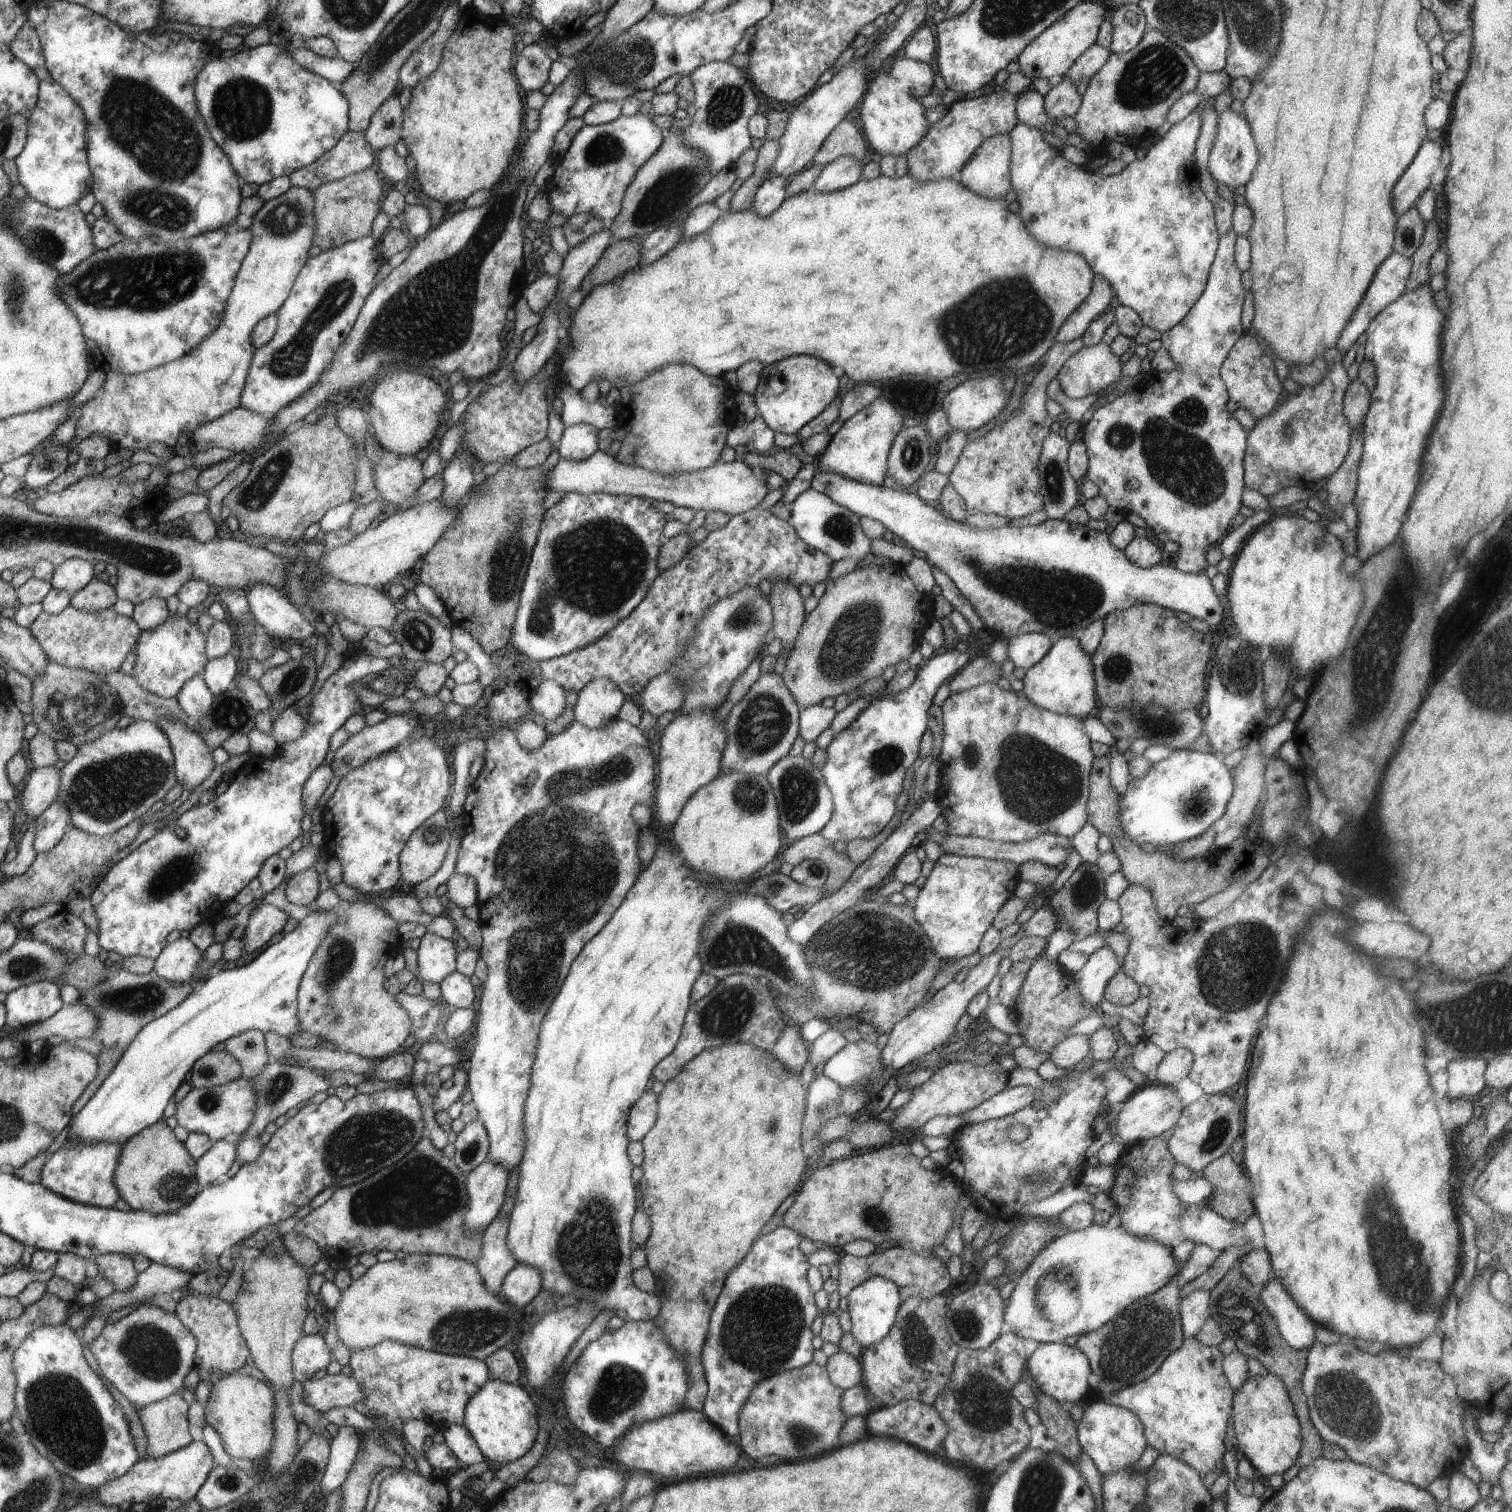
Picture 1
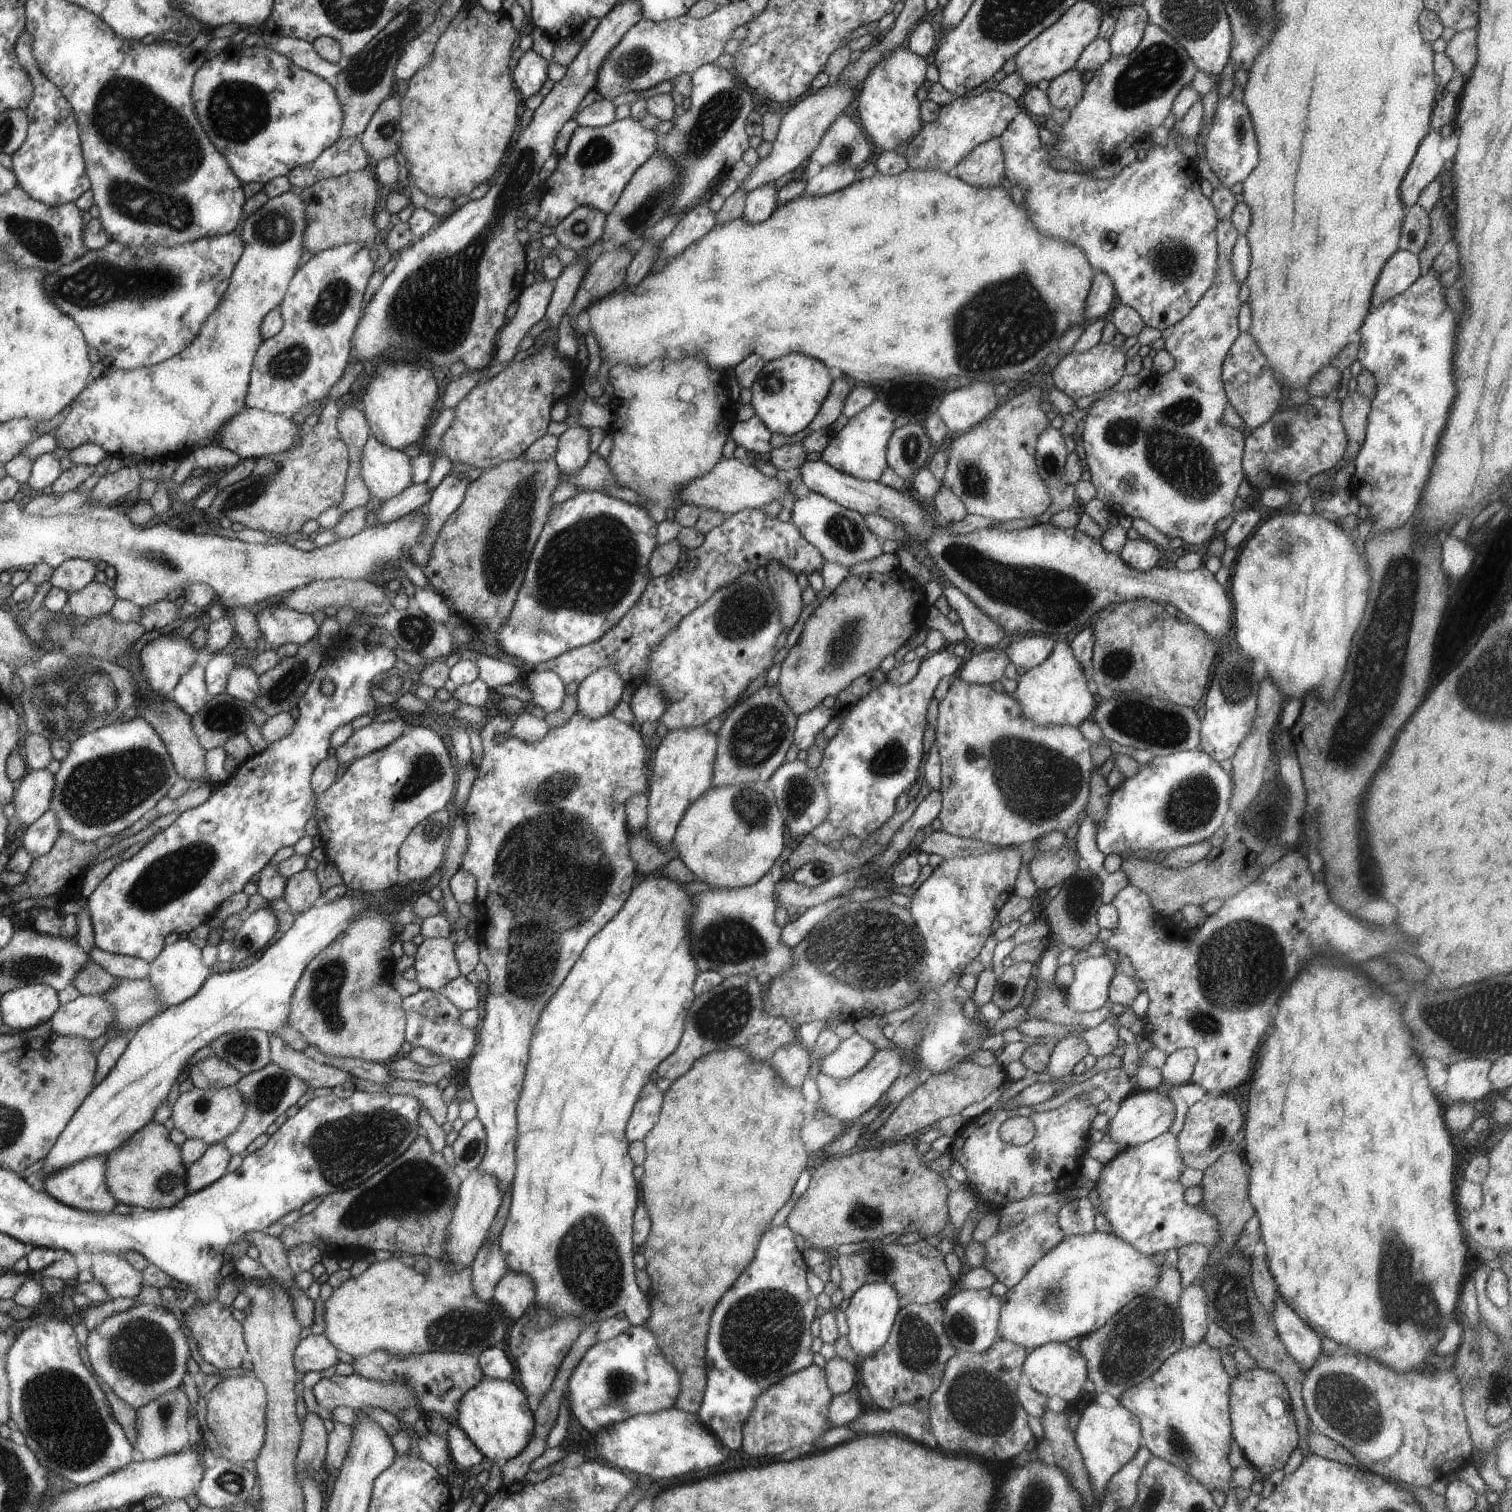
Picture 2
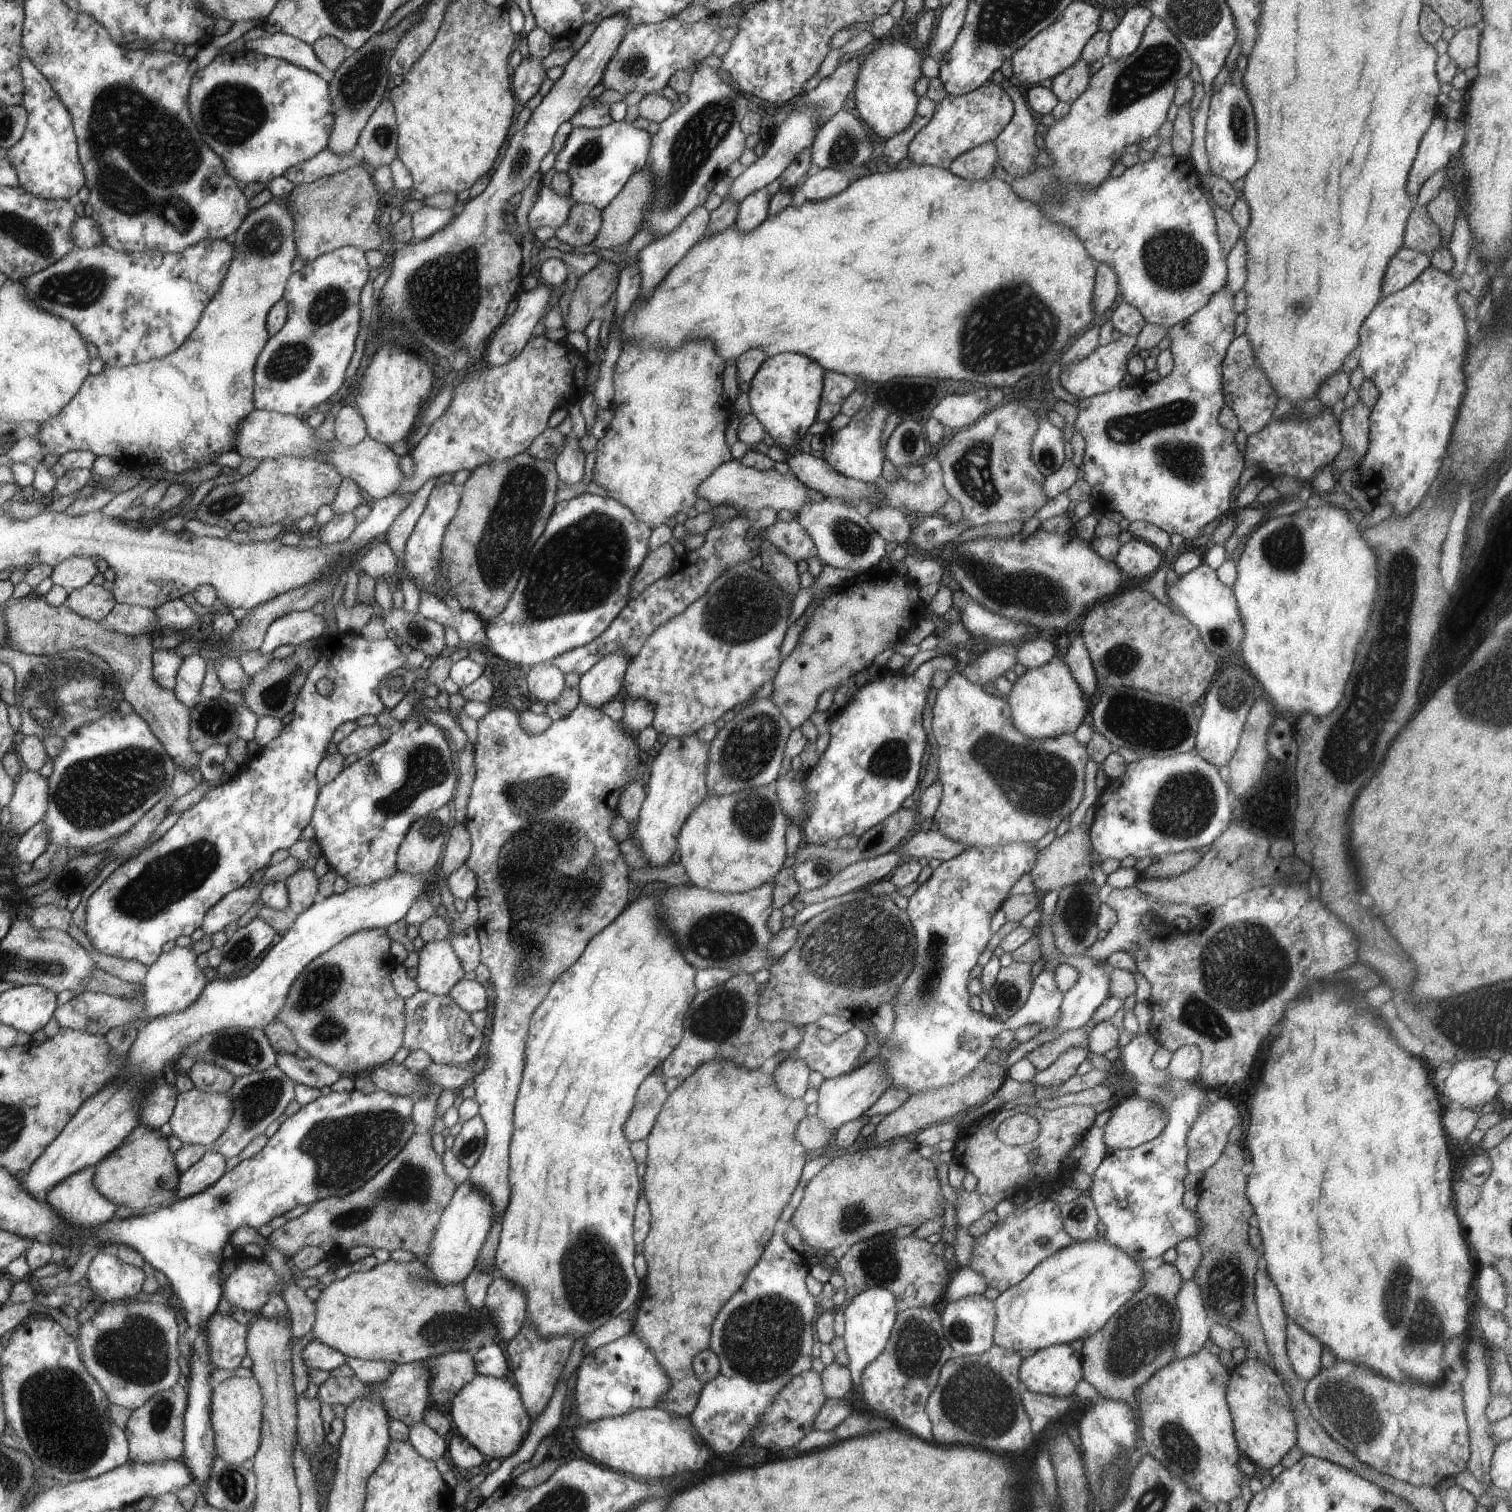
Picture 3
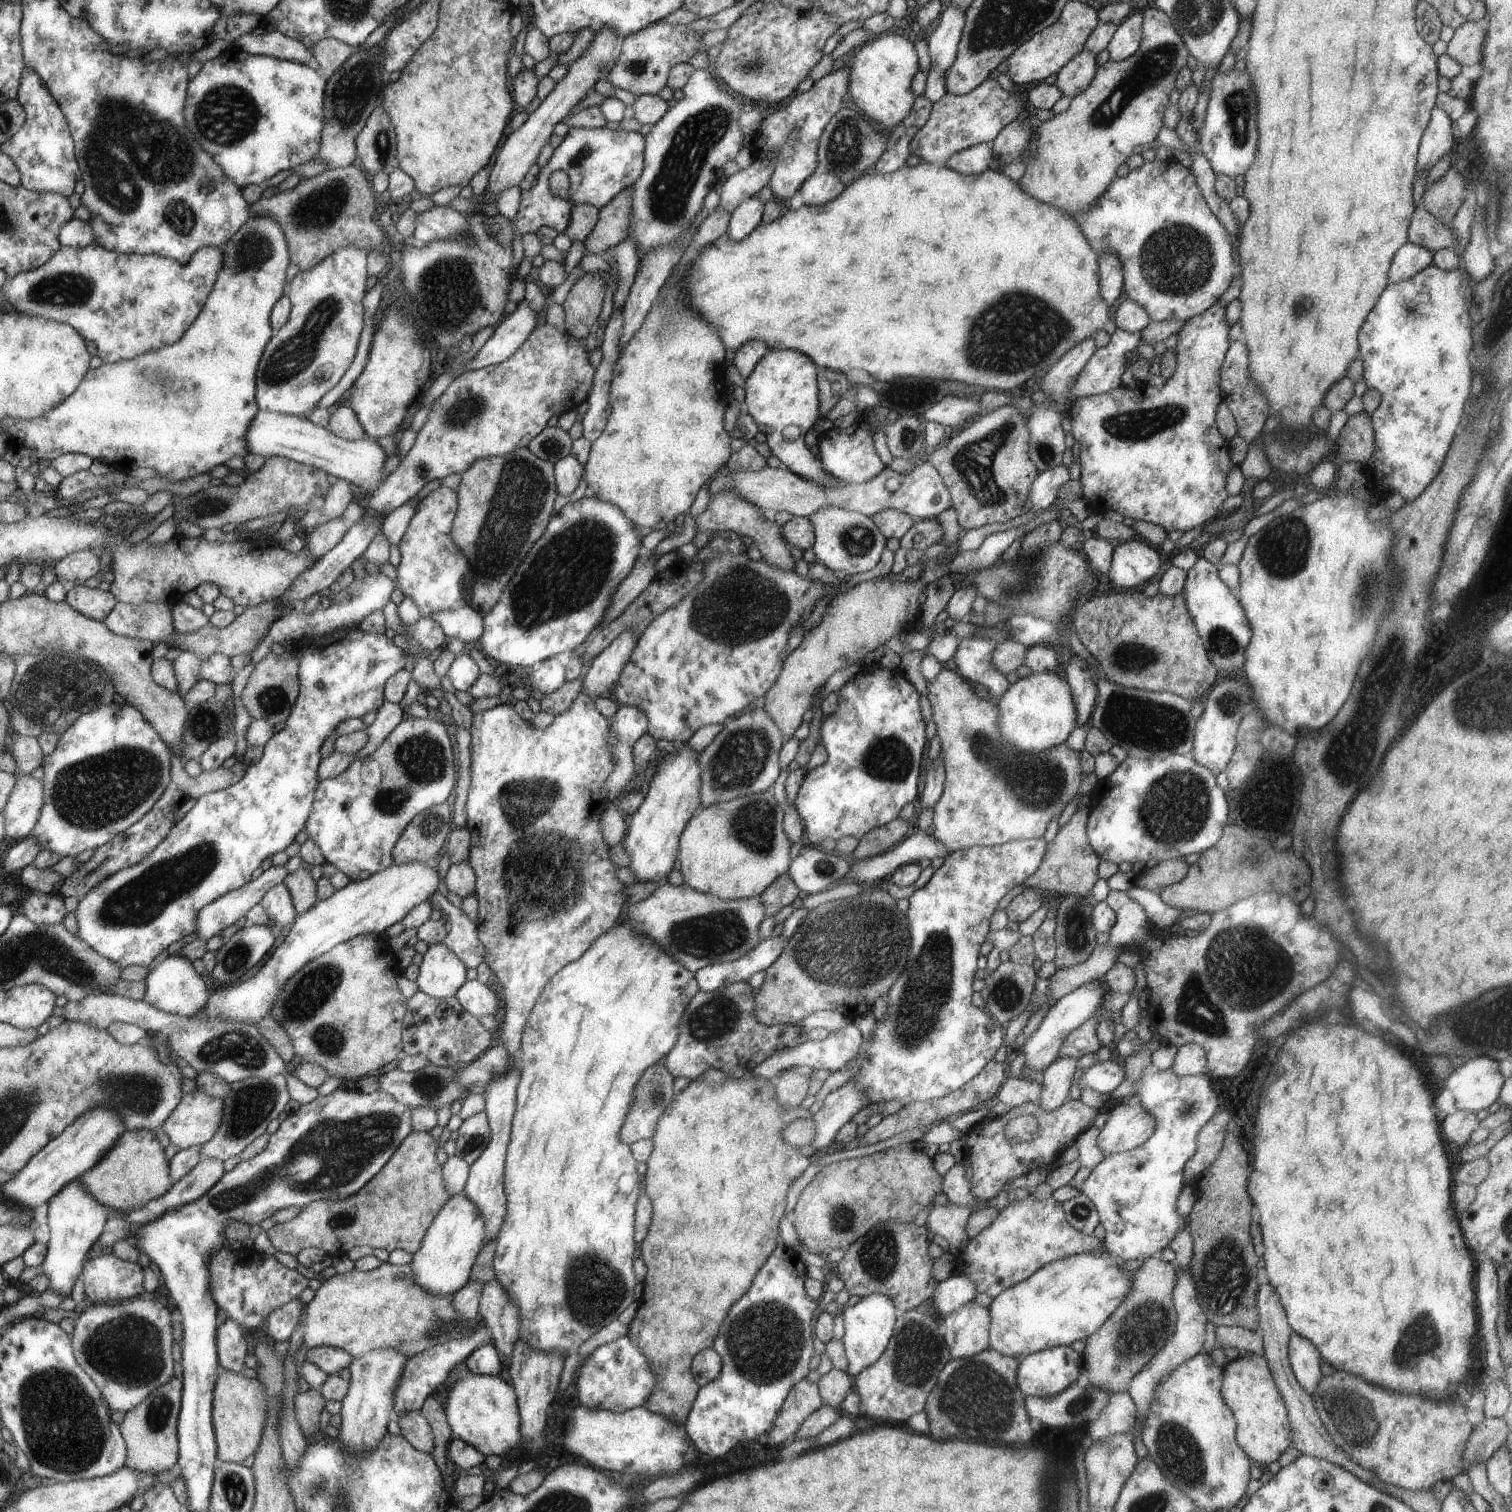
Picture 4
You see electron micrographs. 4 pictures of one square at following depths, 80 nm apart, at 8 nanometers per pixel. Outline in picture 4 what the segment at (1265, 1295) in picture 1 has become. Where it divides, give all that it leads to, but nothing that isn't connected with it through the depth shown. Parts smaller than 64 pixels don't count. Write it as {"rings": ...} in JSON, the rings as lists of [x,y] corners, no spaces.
{"rings":[[[1292,1333],[1289,1338],[1290,1368],[1294,1371],[1298,1382],[1313,1396],[1321,1381],[1321,1354],[1316,1346],[1298,1333]]]}

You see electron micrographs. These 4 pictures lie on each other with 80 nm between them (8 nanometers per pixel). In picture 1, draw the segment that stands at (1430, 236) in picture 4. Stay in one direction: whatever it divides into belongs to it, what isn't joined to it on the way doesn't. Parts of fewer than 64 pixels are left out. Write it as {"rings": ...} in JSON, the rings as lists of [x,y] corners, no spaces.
{"rings":[[[1416,206],[1410,207],[1397,218],[1393,250],[1410,259],[1422,242],[1426,225]]]}

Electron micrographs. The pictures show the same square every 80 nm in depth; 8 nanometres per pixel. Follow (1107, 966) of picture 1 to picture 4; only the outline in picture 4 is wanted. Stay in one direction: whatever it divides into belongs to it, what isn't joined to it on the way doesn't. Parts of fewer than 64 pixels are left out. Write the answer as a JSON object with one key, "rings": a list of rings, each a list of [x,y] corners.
{"rings":[[[1091,980],[1082,986],[1075,988],[1072,992],[1059,998],[1045,1014],[1040,1026],[1032,1033],[1030,1038],[1023,1044],[1023,1053],[1025,1054],[1025,1063],[1034,1070],[1042,1071],[1053,1061],[1057,1059],[1058,1051],[1062,1046],[1065,1036],[1070,1031],[1082,1026],[1087,1020],[1090,1020],[1099,1005],[1103,1002],[1103,996],[1106,994],[1103,987],[1104,980]]]}

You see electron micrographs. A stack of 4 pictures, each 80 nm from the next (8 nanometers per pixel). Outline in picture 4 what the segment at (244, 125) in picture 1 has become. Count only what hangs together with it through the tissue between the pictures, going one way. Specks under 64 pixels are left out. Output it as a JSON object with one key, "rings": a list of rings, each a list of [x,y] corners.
{"rings":[[[232,47],[206,61],[200,72],[190,78],[184,109],[187,127],[236,187],[241,190],[251,185],[265,187],[278,172],[301,166],[318,156],[322,148],[323,130],[326,129],[326,88],[326,80],[316,69],[304,63],[251,55]]]}

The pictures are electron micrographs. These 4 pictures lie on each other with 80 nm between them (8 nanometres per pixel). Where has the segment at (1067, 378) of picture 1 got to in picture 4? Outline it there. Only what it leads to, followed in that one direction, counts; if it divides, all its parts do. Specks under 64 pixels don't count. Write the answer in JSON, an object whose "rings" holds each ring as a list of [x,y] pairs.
{"rings":[[[1117,329],[1110,343],[1101,347],[1088,360],[1087,366],[1080,372],[1079,378],[1072,384],[1071,394],[1076,397],[1088,397],[1106,393],[1122,386],[1122,375],[1129,360],[1126,354],[1140,346],[1141,332],[1128,333]]]}

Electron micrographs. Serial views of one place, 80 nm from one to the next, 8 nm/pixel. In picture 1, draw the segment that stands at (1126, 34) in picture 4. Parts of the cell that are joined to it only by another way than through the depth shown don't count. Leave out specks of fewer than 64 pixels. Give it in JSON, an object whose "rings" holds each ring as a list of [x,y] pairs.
{"rings":[[[1137,4],[1119,5],[1110,22],[1113,24],[1113,33],[1109,48],[1118,54],[1132,50],[1147,29],[1144,11]]]}

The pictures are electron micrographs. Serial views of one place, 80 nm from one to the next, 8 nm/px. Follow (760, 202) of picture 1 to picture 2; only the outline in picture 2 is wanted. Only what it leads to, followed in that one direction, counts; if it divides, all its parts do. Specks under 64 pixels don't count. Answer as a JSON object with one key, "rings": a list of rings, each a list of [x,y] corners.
{"rings":[[[774,183],[756,188],[747,194],[744,206],[744,222],[760,224],[772,216],[778,207],[778,190]]]}

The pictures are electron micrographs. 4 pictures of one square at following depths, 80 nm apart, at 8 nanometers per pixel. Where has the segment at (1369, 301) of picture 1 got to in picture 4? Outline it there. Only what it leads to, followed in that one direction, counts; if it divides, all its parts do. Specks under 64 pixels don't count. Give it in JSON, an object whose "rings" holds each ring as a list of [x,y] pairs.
{"rings":[[[1410,243],[1400,247],[1394,254],[1388,282],[1390,285],[1408,280],[1427,266],[1432,265],[1433,252]]]}

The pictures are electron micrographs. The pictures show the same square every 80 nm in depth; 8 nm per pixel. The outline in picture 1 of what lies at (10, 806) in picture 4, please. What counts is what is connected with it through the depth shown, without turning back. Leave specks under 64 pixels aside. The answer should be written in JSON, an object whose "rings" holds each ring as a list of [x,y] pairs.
{"rings":[[[55,765],[33,769],[23,783],[24,791],[18,794],[20,808],[26,810],[29,818],[38,818],[46,808],[59,798],[61,785],[61,770]]]}

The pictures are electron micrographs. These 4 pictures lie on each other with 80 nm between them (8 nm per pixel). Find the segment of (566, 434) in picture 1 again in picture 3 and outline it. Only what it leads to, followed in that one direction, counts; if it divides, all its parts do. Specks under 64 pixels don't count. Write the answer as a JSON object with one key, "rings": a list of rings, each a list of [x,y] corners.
{"rings":[[[571,432],[566,437],[564,452],[555,461],[559,482],[566,486],[581,482],[584,474],[585,456],[578,440],[578,436]]]}

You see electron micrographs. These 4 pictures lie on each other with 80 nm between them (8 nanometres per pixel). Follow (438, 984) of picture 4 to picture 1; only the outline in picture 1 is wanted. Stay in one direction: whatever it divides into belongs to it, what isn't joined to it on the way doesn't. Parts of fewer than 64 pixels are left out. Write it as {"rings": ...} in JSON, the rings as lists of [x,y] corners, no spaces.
{"rings":[[[426,933],[417,950],[417,961],[421,974],[420,982],[432,981],[440,984],[444,977],[456,972],[457,945],[455,939]]]}

